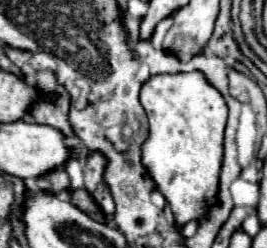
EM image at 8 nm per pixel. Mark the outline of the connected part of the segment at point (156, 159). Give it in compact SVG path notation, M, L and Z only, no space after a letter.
M201 70L181 74L151 76L141 88L141 104L149 116L149 138L143 144L143 164L147 174L157 184L157 190L167 198L171 214L179 226L189 220L199 220L205 208L213 204L219 184L219 168L223 158L223 130L227 122L227 102L223 94L201 74Z

